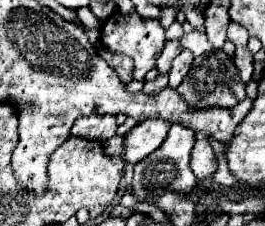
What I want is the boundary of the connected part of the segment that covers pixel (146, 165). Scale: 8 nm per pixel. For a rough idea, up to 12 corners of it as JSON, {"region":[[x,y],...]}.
{"region":[[174,123],[160,149],[134,165],[132,189],[190,193],[196,131]]}

